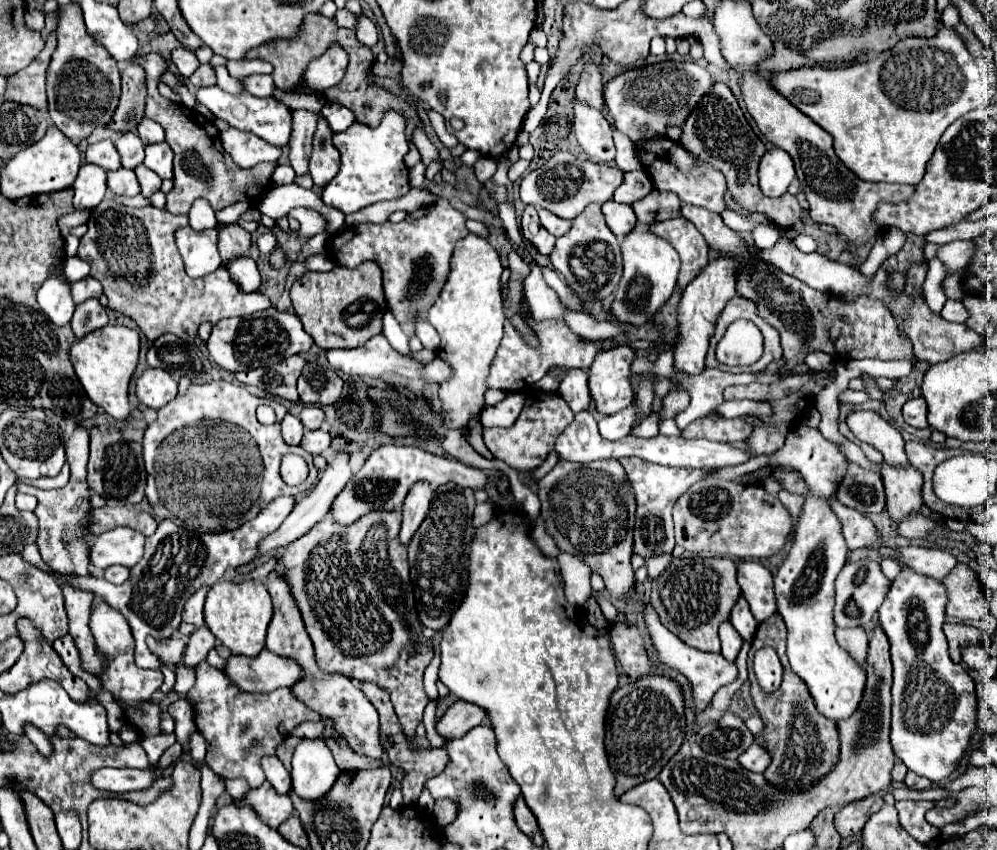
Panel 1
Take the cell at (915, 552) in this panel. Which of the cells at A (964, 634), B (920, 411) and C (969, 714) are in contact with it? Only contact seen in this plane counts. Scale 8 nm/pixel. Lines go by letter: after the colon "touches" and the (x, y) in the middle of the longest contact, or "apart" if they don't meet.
A: apart
B: apart
C: touches (922, 573)

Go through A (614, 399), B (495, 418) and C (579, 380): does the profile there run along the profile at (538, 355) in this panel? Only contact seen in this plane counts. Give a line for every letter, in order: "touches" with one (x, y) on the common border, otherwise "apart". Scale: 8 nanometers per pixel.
A: touches (593, 359)
B: touches (516, 391)
C: touches (579, 368)

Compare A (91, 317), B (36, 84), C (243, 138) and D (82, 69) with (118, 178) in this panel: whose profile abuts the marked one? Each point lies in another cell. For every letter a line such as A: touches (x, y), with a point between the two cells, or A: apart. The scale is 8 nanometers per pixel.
A: apart
B: apart
C: apart
D: apart

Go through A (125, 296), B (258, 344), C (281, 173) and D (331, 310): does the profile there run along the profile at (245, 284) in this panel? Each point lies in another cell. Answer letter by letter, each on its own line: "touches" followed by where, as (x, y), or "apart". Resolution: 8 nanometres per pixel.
A: touches (236, 282)
B: apart
C: apart
D: apart

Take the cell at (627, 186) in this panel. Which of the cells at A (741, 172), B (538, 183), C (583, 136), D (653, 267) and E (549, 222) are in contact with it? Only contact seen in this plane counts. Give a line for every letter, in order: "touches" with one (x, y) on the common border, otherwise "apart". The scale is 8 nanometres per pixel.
A: apart
B: touches (618, 186)
C: apart
D: apart
E: apart

